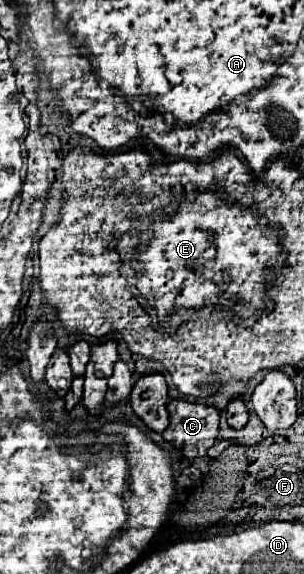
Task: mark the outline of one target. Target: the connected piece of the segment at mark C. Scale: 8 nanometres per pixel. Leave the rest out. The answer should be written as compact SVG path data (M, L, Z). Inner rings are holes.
M173 399L167 405L169 427L163 431L163 439L189 459L203 457L215 443L219 431L219 411L213 405L189 403Z

